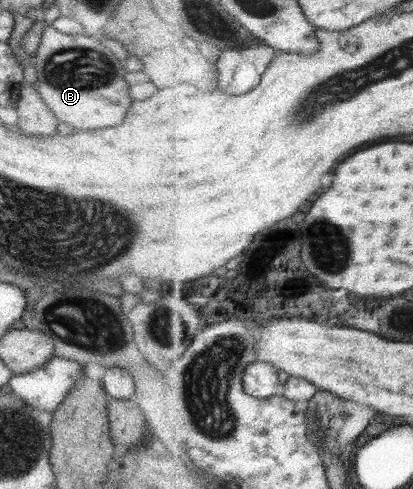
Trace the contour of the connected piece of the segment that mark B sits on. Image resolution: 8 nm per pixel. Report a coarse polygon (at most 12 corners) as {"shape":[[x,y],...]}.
{"shape":[[44,23],[37,93],[75,131],[115,127],[132,102],[100,39]]}

